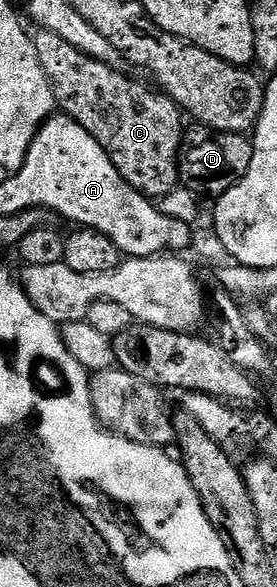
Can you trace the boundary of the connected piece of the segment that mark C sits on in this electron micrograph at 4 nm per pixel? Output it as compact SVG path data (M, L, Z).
M37 30L32 39L60 113L83 124L83 128L99 140L103 152L111 156L111 164L119 168L119 176L123 176L131 188L154 200L177 189L177 161L183 145L181 107L160 89L144 86L117 70L121 68L79 52L79 48L67 44L63 36L55 36L55 32Z

